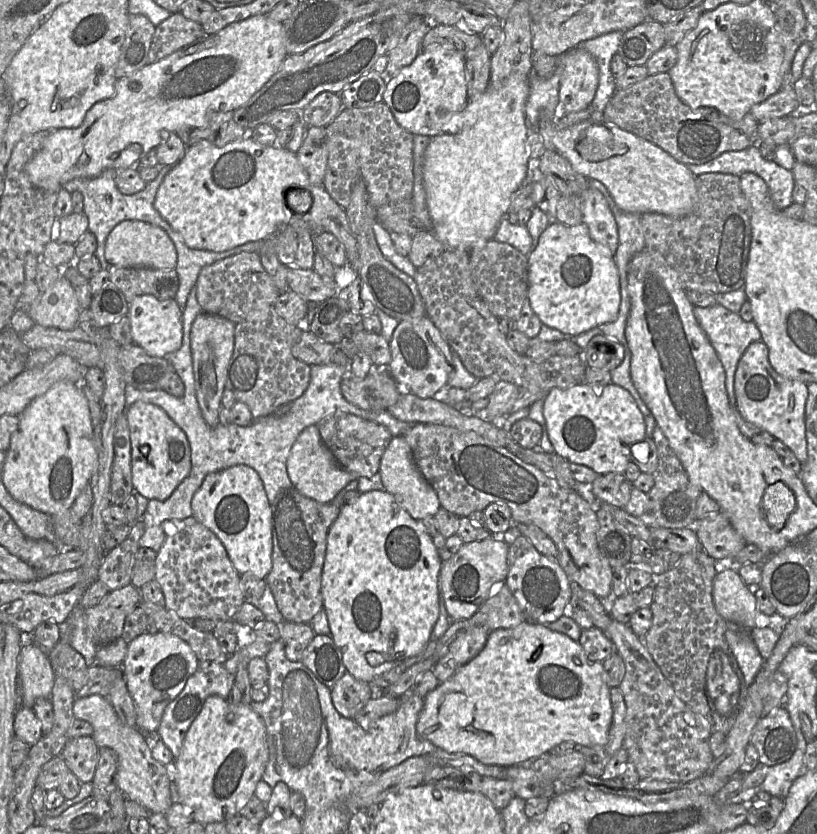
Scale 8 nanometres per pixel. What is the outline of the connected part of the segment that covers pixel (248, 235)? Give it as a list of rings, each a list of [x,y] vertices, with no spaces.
[[[249,135],[244,138],[231,142],[223,147],[217,147],[207,140],[201,140],[194,144],[187,144],[187,149],[183,158],[174,164],[170,171],[167,173],[163,181],[161,182],[154,201],[154,207],[159,214],[169,223],[169,225],[176,232],[180,233],[185,241],[185,244],[192,249],[207,250],[213,252],[223,252],[237,246],[243,245],[248,242],[260,241],[272,237],[279,232],[283,227],[289,224],[291,220],[294,220],[291,209],[293,200],[287,204],[287,195],[290,192],[296,193],[296,196],[302,194],[305,190],[306,203],[309,196],[307,190],[311,186],[309,176],[304,167],[300,164],[296,153],[289,151],[285,147],[280,146],[265,146],[257,143]]]

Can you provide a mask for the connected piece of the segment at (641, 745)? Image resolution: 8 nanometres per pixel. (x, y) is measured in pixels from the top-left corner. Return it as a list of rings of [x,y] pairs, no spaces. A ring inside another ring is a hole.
[[[611,619],[607,629],[602,632],[612,641],[615,647],[614,653],[619,654],[625,664],[625,676],[619,686],[626,706],[623,748],[628,754],[629,762],[635,765],[640,780],[691,782],[704,775],[715,759],[709,746],[711,730],[707,720],[693,712],[676,696],[673,687],[654,662],[642,638],[635,635],[628,624]]]

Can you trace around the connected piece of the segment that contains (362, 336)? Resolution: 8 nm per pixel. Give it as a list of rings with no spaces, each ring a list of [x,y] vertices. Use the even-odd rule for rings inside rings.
[[[363,330],[349,338],[344,337],[336,346],[350,359],[359,352],[367,353],[377,367],[389,365],[391,361],[390,342],[381,334]]]

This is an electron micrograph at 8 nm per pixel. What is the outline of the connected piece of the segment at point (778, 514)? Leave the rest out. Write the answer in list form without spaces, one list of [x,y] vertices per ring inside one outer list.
[[[776,482],[766,488],[762,508],[768,524],[774,529],[782,529],[796,508],[795,495],[786,484]]]

